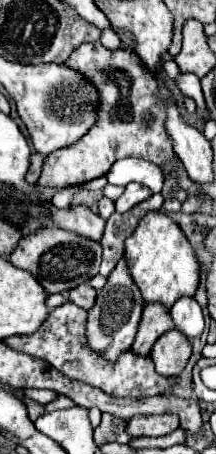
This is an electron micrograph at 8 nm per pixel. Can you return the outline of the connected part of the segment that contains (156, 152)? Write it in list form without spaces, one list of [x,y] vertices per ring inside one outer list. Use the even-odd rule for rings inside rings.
[[[101,42],[83,44],[73,50],[71,58],[67,60],[67,66],[87,74],[87,78],[93,78],[95,86],[101,92],[101,110],[99,110],[99,122],[93,130],[87,132],[75,146],[69,146],[67,150],[57,150],[55,154],[49,154],[43,162],[43,172],[39,176],[39,184],[63,188],[63,186],[77,186],[85,184],[93,178],[99,178],[109,172],[113,162],[121,158],[143,158],[149,160],[161,168],[165,168],[165,188],[163,196],[171,198],[169,190],[177,188],[177,172],[171,168],[175,162],[173,154],[173,142],[171,136],[165,130],[165,100],[159,94],[157,80],[147,74],[139,58],[127,50],[107,50],[101,46]],[[143,114],[153,116],[153,124],[143,124]]]

